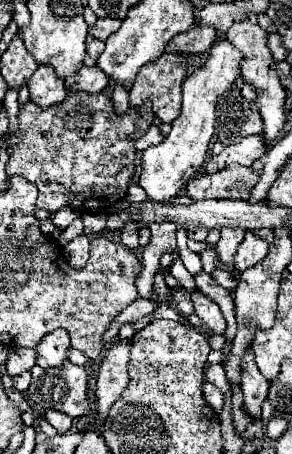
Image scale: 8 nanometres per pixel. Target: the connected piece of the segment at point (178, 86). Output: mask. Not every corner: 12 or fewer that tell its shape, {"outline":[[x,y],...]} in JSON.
{"outline":[[164,53],[144,65],[130,107],[150,99],[162,123],[182,111],[186,63]]}

